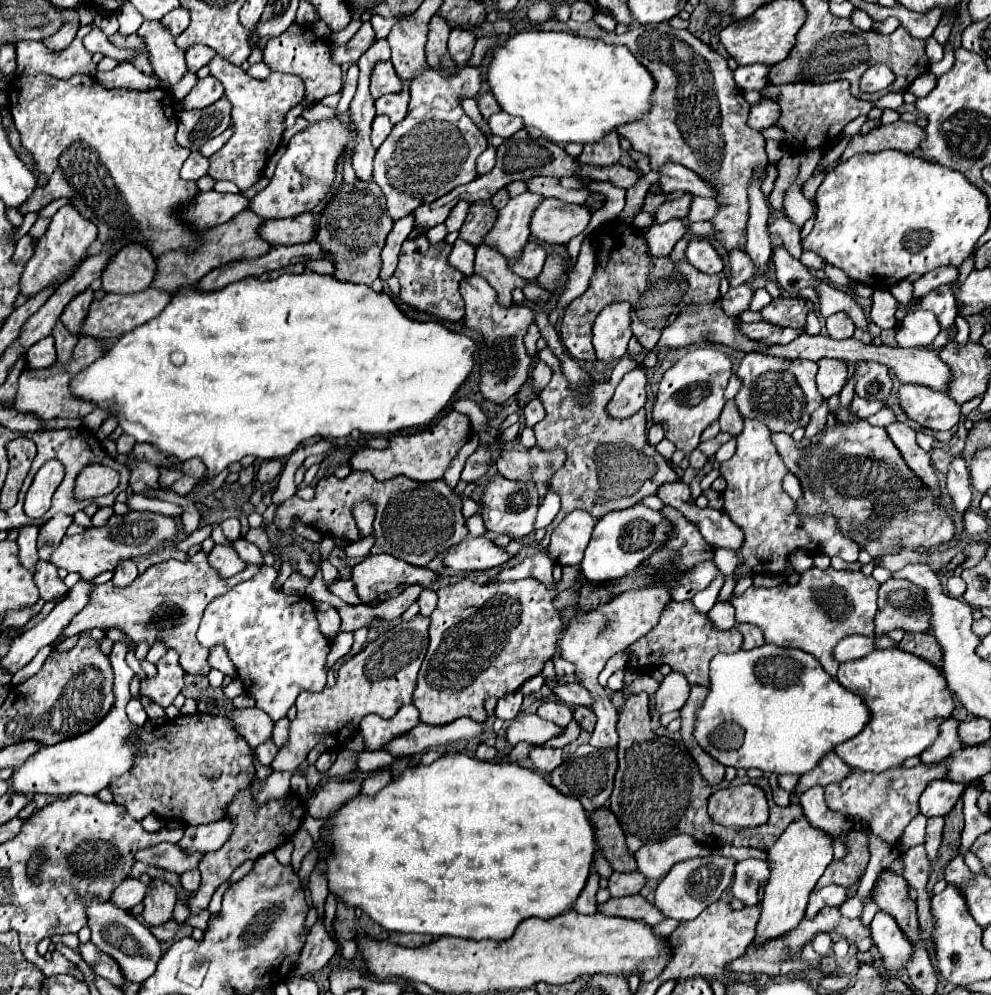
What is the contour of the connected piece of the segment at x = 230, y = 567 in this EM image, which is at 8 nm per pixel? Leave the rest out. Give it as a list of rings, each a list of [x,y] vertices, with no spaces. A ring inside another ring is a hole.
[[[216,544],[209,553],[209,565],[219,573],[219,577],[233,577],[245,569],[245,561],[239,559],[238,553],[230,545]]]

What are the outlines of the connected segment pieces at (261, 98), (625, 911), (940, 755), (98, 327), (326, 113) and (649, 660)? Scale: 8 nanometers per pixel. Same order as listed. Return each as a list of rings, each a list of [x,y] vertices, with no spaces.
[[[215,53],[213,59],[209,61],[209,69],[211,75],[223,83],[225,97],[233,105],[231,115],[233,115],[235,133],[217,153],[209,157],[211,165],[207,173],[215,181],[221,179],[233,181],[241,191],[245,191],[259,181],[267,159],[277,151],[281,135],[285,131],[283,117],[291,107],[295,107],[303,99],[305,87],[301,77],[285,75],[285,73],[271,73],[265,81],[257,81],[249,77],[241,67],[235,67],[229,61],[225,61],[219,53]]]
[[[641,895],[609,899],[605,905],[599,905],[599,911],[605,915],[615,915],[615,917],[625,917],[625,919],[643,919],[651,927],[665,921],[665,915]]]
[[[947,719],[939,729],[939,737],[937,737],[935,745],[927,747],[921,753],[921,761],[923,763],[939,763],[939,761],[947,759],[951,753],[955,753],[957,749],[963,749],[965,743],[959,737],[959,725],[961,725],[961,721]]]
[[[149,287],[147,291],[133,293],[133,295],[113,295],[113,293],[109,293],[101,301],[91,303],[89,315],[87,315],[83,329],[81,329],[81,335],[93,335],[93,337],[99,337],[103,341],[115,341],[121,335],[129,333],[131,329],[135,329],[135,327],[151,321],[153,317],[157,317],[163,311],[163,307],[167,307],[169,301],[171,301],[171,293],[165,293],[165,291],[155,289],[155,287]]]
[[[315,103],[315,105],[309,105],[309,107],[301,113],[301,117],[307,119],[307,121],[317,121],[317,119],[329,119],[333,113],[335,113],[333,109],[325,107],[325,105],[321,105],[321,103]]]
[[[691,601],[683,603],[669,603],[667,611],[663,611],[659,623],[651,633],[635,641],[635,645],[629,647],[631,651],[631,667],[637,667],[641,671],[651,671],[663,663],[667,663],[673,671],[683,673],[691,685],[703,685],[709,687],[709,663],[717,653],[737,653],[743,645],[743,635],[737,631],[737,627],[729,631],[715,631],[711,629],[709,619],[699,613]]]

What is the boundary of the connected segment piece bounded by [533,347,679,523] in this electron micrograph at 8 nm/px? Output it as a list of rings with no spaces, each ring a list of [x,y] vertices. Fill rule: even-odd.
[[[549,347],[539,351],[539,359],[551,367],[553,377],[549,385],[539,393],[547,415],[533,427],[537,447],[549,451],[549,443],[559,443],[559,447],[563,447],[563,451],[567,453],[567,461],[547,483],[549,489],[553,489],[561,497],[561,511],[557,513],[559,523],[575,509],[583,509],[591,513],[593,519],[601,519],[609,511],[633,507],[645,495],[655,495],[655,489],[659,485],[679,479],[669,463],[655,451],[655,447],[649,445],[643,409],[633,417],[621,421],[611,419],[605,411],[605,405],[613,397],[613,391],[623,375],[637,367],[635,359],[631,359],[629,355],[621,357],[613,369],[611,379],[593,385],[593,401],[589,407],[581,407],[573,399],[569,383],[561,375],[561,363]]]

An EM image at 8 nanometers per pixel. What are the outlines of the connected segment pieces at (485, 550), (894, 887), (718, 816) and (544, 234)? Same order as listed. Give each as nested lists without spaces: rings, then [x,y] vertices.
[[[467,537],[463,543],[451,547],[443,559],[443,563],[455,571],[477,571],[491,569],[507,563],[511,557],[509,551],[495,545],[487,537]]]
[[[883,869],[873,887],[873,901],[885,913],[889,913],[899,927],[907,933],[911,941],[919,941],[919,923],[915,913],[915,901],[909,899],[907,881],[893,873],[891,869]]]
[[[751,783],[717,789],[707,801],[707,811],[715,823],[733,829],[759,827],[769,817],[765,791]]]
[[[545,199],[531,219],[531,235],[547,243],[569,243],[581,235],[591,221],[591,211],[585,205],[573,205],[559,199]]]

